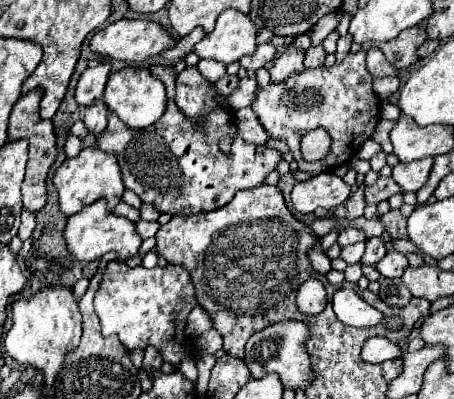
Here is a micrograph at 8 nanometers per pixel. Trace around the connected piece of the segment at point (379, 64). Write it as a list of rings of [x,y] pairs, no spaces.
[[[378,48],[368,50],[366,62],[368,62],[368,72],[374,78],[384,78],[384,76],[390,76],[390,74],[396,74],[396,68],[392,68],[392,64],[384,58],[384,54]]]

